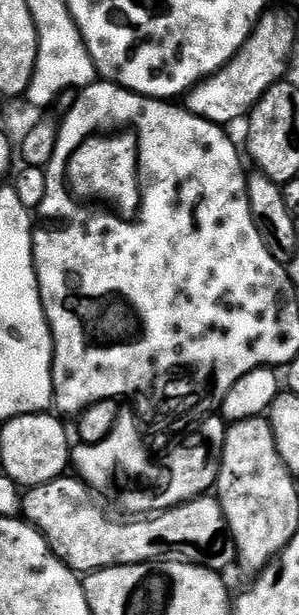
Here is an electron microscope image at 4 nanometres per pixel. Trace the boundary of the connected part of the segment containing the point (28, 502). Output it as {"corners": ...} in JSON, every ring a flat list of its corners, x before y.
{"corners":[[64,475,44,485,30,486,21,497,21,513,27,524,43,534,52,551,75,573,86,575,111,565,136,565,164,559,188,561,190,565,204,565,216,571,223,571,226,565,236,564,235,550,229,544,227,520,214,496,196,497,194,501,186,501,184,505,162,510,146,519,131,519,128,525,107,521,106,515,95,506,94,499,92,490,75,475]]}

